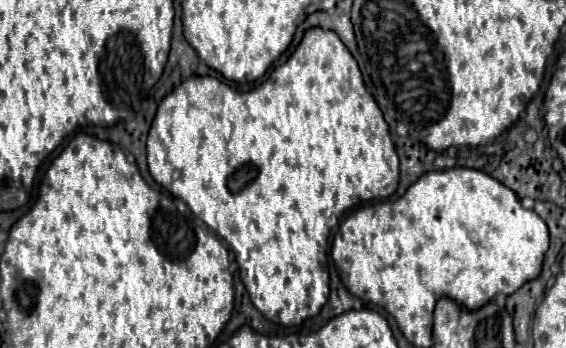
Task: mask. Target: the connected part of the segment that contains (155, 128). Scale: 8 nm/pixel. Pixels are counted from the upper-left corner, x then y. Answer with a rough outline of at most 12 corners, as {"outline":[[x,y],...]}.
{"outline":[[337,33],[265,83],[191,77],[151,177],[265,319],[329,299],[341,215],[399,157]]}

